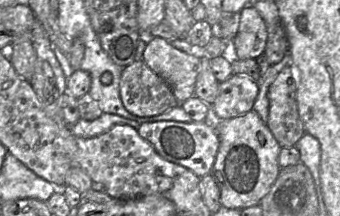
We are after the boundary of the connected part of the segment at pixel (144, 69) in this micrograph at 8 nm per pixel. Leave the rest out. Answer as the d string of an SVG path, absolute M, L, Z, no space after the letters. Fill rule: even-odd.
M142 59L123 68L120 98L125 109L139 117L159 115L181 105L168 83Z

